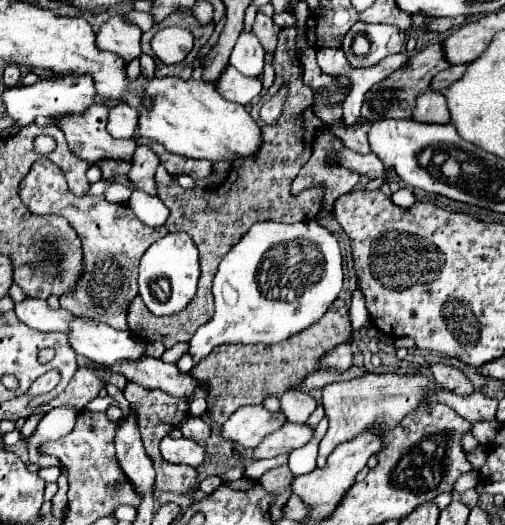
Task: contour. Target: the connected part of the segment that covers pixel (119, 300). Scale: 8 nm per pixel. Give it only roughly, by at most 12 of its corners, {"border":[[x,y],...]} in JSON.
{"border":[[47,157],[19,183],[35,215],[79,235],[61,307],[127,331],[143,253],[169,231],[129,205],[71,197]]}

